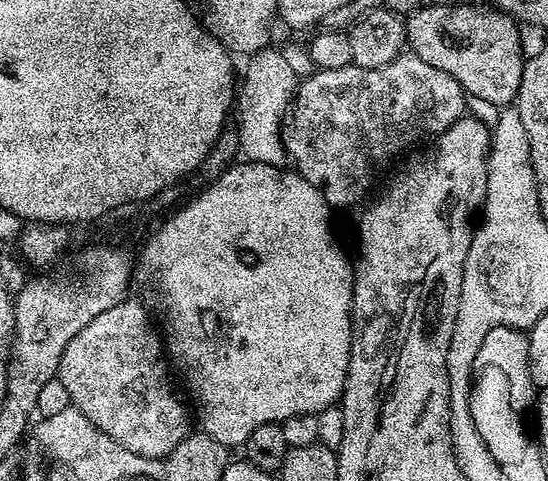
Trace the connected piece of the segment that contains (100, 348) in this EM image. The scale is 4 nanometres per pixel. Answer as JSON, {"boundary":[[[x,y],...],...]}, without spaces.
{"boundary":[[[121,301],[98,313],[90,325],[68,342],[68,348],[60,358],[58,377],[62,385],[66,385],[66,393],[70,393],[71,406],[77,407],[102,433],[106,433],[106,437],[114,437],[114,441],[118,441],[122,449],[130,449],[130,453],[167,460],[172,450],[190,434],[190,411],[185,400],[180,400],[172,388],[172,379],[168,376],[170,363],[149,308],[143,302],[128,302]]]}

